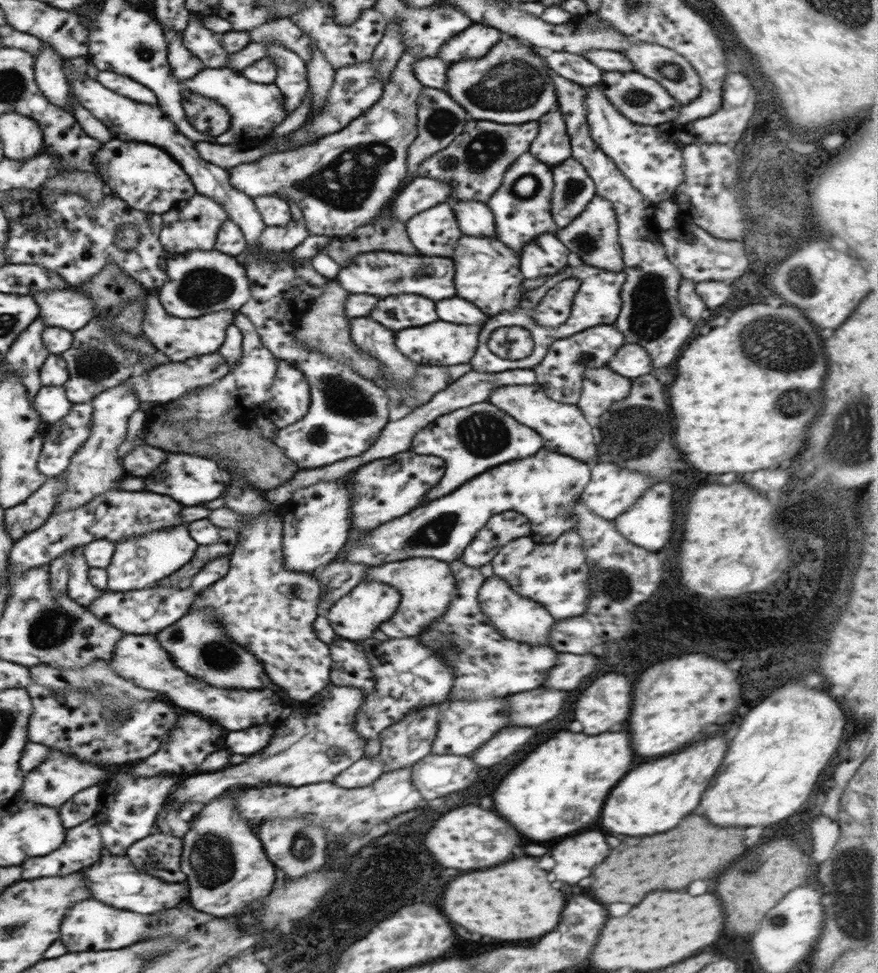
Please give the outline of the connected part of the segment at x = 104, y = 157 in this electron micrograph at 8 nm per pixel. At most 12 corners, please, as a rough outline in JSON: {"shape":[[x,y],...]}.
{"shape":[[113,136],[92,164],[130,208],[163,215],[197,193],[170,154]]}

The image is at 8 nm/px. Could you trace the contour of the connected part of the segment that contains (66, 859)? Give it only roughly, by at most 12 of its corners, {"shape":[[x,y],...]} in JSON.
{"shape":[[95,817],[66,829],[60,848],[26,858],[21,878],[66,876],[101,857]]}

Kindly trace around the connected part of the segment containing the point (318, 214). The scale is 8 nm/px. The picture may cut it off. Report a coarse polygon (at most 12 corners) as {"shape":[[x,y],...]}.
{"shape":[[406,50],[382,98],[230,184],[311,235],[370,224],[402,189],[421,90]]}

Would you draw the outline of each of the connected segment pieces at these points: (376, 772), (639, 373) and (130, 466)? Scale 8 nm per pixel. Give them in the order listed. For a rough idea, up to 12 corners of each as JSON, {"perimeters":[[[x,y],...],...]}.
{"perimeters":[[[363,756],[333,780],[345,789],[370,786],[383,760]],[[626,344],[606,364],[626,378],[652,370],[643,346]],[[144,443],[124,455],[132,476],[146,476],[171,454]]]}

